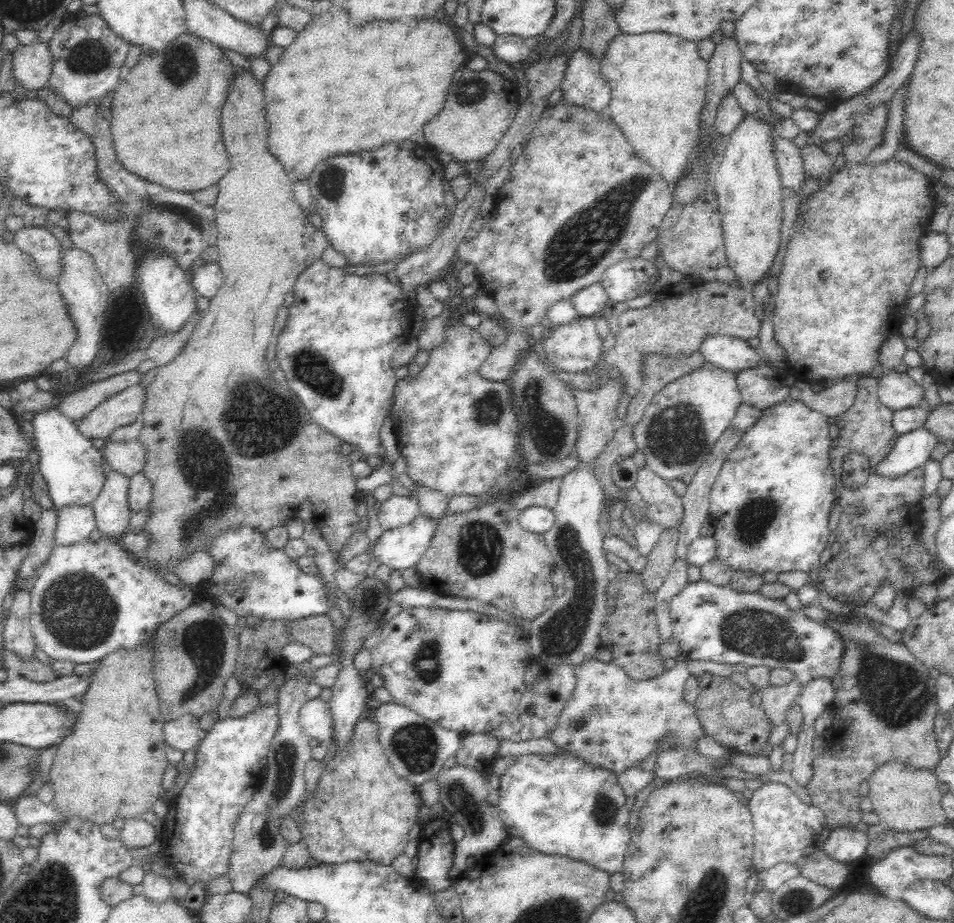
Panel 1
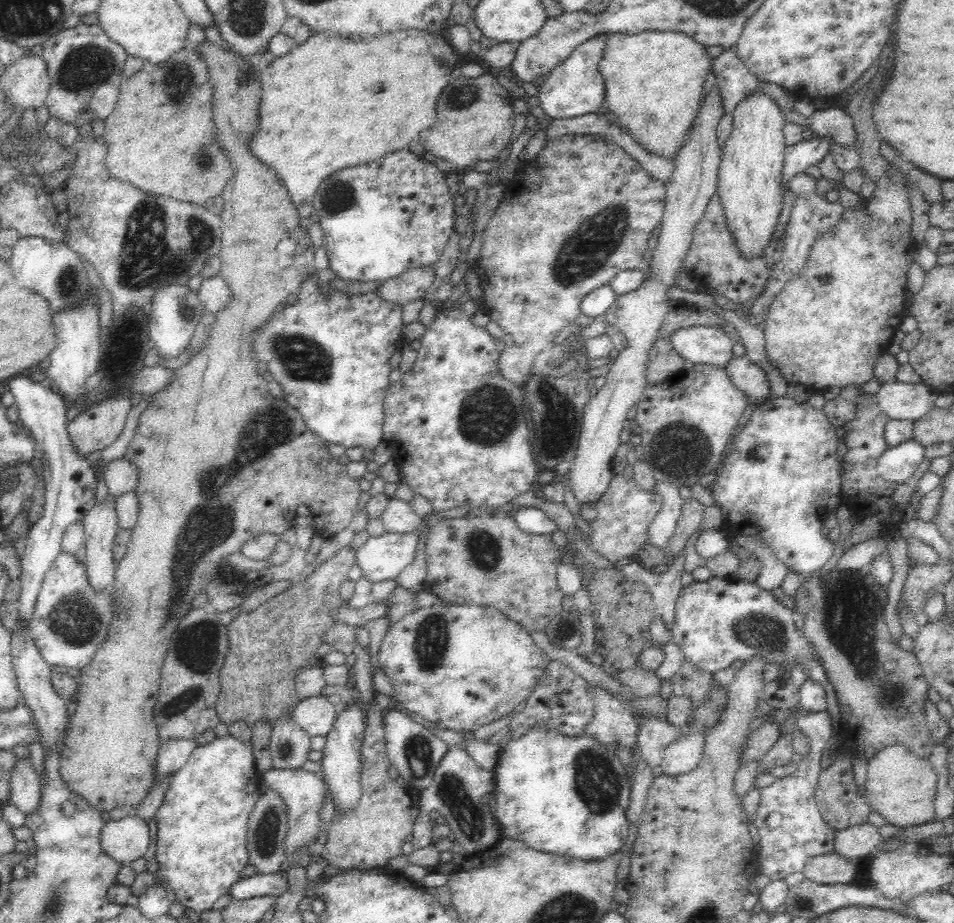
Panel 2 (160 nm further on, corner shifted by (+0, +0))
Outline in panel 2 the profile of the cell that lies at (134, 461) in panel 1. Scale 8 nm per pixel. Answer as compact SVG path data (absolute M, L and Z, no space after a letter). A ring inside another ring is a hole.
M124 458L102 465L102 476L112 498L135 491L138 482L136 467Z

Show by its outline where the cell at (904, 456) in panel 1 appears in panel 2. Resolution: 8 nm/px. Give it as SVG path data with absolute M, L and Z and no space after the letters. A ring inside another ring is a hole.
M910 439L892 448L887 448L878 459L877 471L888 482L900 484L910 482L912 473L922 462L924 447Z

